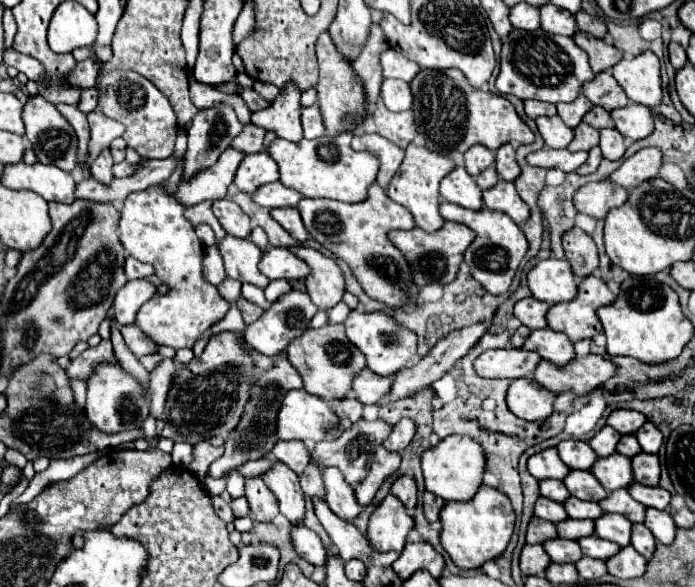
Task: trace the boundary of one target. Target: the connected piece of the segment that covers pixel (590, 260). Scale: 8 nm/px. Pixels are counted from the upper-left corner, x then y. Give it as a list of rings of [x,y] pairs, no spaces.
[[[572,227],[562,237],[562,245],[564,245],[564,255],[572,265],[576,279],[584,279],[596,271],[598,251],[596,251],[594,239],[588,233],[584,233],[578,227]]]

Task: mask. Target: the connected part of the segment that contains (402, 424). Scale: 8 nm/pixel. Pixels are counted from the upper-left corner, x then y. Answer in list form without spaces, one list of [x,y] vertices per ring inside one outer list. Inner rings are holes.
[[[402,419],[402,421],[398,421],[398,423],[394,425],[394,429],[392,429],[390,437],[388,437],[382,445],[384,445],[388,451],[402,453],[402,451],[410,445],[410,441],[412,441],[414,433],[416,433],[414,421],[412,421],[412,419]]]

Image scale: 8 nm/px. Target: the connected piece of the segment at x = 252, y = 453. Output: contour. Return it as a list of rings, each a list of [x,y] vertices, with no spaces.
[[[282,357],[280,361],[274,363],[274,369],[266,371],[258,381],[256,385],[252,387],[252,393],[250,393],[250,403],[246,405],[244,409],[244,415],[238,423],[238,427],[230,433],[230,437],[226,439],[224,447],[224,455],[210,465],[210,471],[208,475],[210,477],[222,477],[228,469],[236,469],[238,465],[242,465],[244,461],[248,459],[262,459],[266,453],[272,451],[274,443],[276,443],[276,431],[274,431],[274,423],[276,423],[276,413],[278,413],[278,407],[284,399],[284,395],[290,391],[290,389],[302,389],[304,383],[302,383],[302,377],[298,375],[298,371],[290,365],[290,361],[286,357]]]

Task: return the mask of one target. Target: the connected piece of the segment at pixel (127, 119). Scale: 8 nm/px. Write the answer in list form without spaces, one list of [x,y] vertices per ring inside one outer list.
[[[112,71],[98,79],[96,89],[100,91],[98,103],[102,113],[126,127],[122,137],[128,147],[132,147],[140,157],[146,159],[166,159],[172,155],[178,133],[178,119],[174,115],[174,109],[170,107],[170,101],[162,91],[158,91],[158,87],[154,87],[146,77],[134,71]]]

